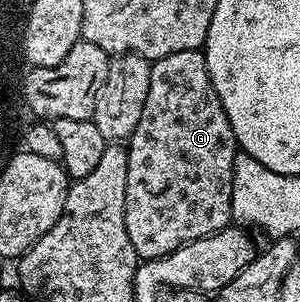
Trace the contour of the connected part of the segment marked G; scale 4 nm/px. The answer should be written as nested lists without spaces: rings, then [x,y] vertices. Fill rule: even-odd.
[[[201,50],[181,51],[153,60],[150,68],[148,101],[144,101],[144,113],[140,113],[140,121],[126,147],[126,228],[142,261],[172,254],[186,243],[227,230],[232,223],[234,162],[240,148],[210,80],[206,61],[207,56]]]

